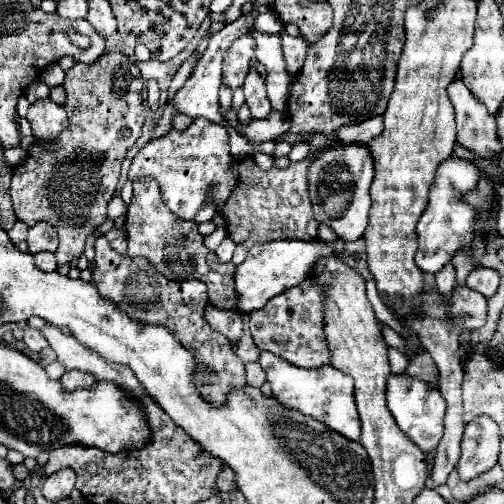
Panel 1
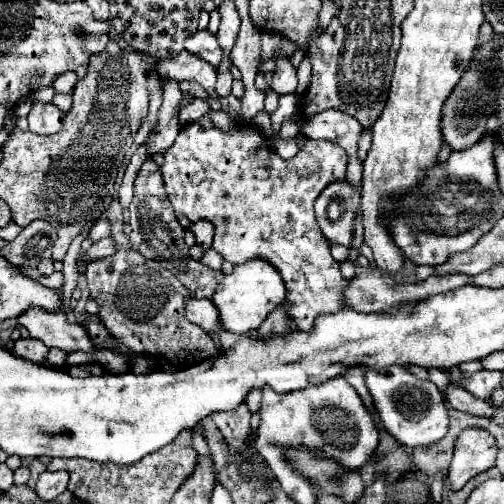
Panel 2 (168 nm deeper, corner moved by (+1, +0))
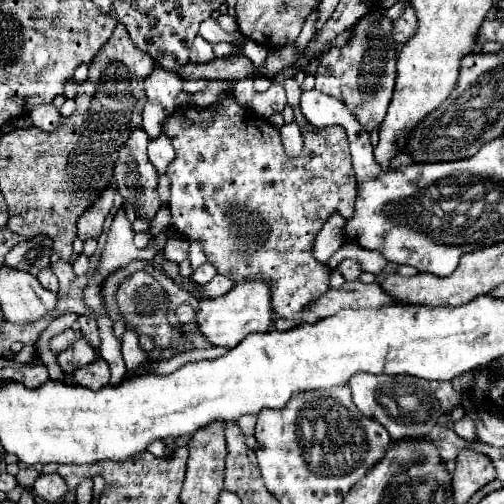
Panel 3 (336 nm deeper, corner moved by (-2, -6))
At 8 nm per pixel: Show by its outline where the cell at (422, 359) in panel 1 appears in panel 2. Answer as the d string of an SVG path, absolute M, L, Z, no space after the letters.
M448 386L446 390L448 396L448 404L454 406L456 410L462 410L466 414L474 414L474 416L494 416L494 408L490 406L488 400L480 400L476 396L472 396L468 390L458 388L458 386Z

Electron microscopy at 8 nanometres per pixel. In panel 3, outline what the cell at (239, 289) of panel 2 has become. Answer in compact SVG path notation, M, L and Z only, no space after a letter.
M245 280L233 286L223 296L217 298L207 298L199 302L199 312L197 312L197 324L203 336L213 344L213 346L237 346L243 338L255 332L267 332L273 314L271 306L271 288L263 280Z

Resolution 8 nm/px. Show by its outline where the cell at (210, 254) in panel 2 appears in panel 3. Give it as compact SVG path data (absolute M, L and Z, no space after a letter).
M205 262L203 266L199 266L199 268L193 272L193 276L191 276L191 278L193 278L197 284L207 284L215 274L217 274L215 266L213 266L211 262Z

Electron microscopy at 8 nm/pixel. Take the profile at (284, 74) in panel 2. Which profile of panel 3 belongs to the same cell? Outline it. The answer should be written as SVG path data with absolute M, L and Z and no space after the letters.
M273 84L267 92L255 94L251 110L257 112L261 118L269 118L275 112L283 112L283 108L287 106L287 96L285 96L285 88L279 84Z

